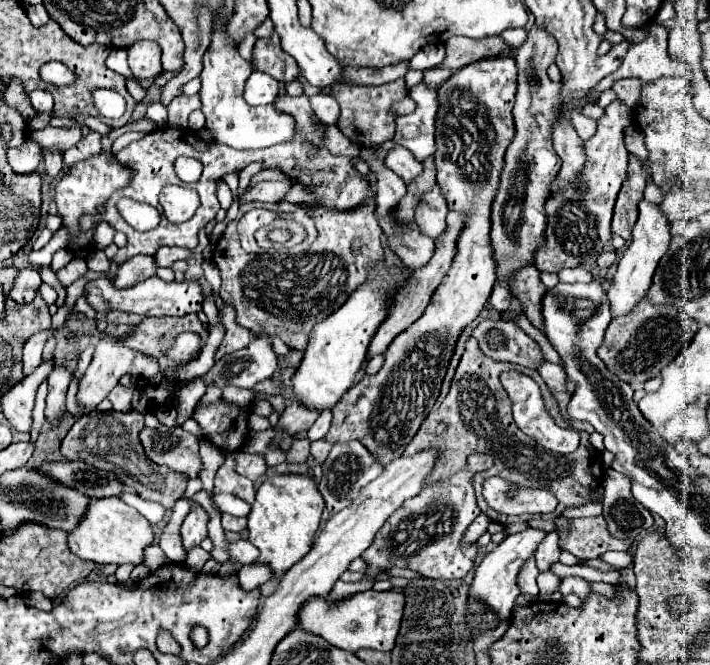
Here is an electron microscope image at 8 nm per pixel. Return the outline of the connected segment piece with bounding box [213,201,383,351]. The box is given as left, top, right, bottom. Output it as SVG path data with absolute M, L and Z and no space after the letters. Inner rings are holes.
M286 201L240 205L237 218L227 225L227 231L223 233L223 239L219 239L219 245L213 253L213 263L221 271L219 297L227 305L235 307L237 323L243 329L251 331L253 335L279 337L291 349L305 351L309 331L319 321L337 311L383 261L383 231L371 211L371 205L353 211L317 209L313 211L313 217L319 237L307 255L251 255L241 249L236 228L241 216L257 207L282 213L307 208L303 203L292 204ZM355 239L361 241L359 253L351 251Z

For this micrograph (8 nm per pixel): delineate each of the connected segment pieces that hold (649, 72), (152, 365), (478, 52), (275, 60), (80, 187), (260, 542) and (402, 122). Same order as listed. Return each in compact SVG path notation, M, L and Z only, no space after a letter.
M661 23L649 25L647 37L641 43L635 43L629 47L619 69L607 75L603 81L599 81L599 85L595 87L597 93L611 89L615 81L627 79L627 77L635 77L645 83L659 77L683 77L691 81L691 67L687 63L673 61L667 55L667 37L669 37L669 31Z
M103 335L101 341L97 343L97 349L95 349L95 355L93 355L89 369L85 371L85 375L79 381L77 405L81 411L75 417L83 417L87 413L93 413L97 409L97 405L107 397L107 393L117 385L117 381L123 373L131 373L133 377L153 377L157 371L159 371L159 365L157 365L157 361L153 361L153 357L147 357L139 351L133 351L133 349L121 345L119 339Z
M451 37L447 41L447 57L443 67L447 69L463 69L463 65L471 65L475 61L513 55L513 47L507 45L501 37L485 37L485 39L469 39L469 37Z
M277 33L255 41L251 65L253 65L253 71L269 73L271 77L275 77L281 83L291 83L291 81L299 79L299 67L297 67L295 59L281 49Z
M97 153L97 155L81 161L81 163L77 163L71 171L67 171L63 175L63 179L55 187L55 201L57 201L59 215L63 217L63 227L69 227L69 231L73 235L77 235L75 241L67 247L69 251L73 251L73 253L89 253L91 251L89 243L91 243L95 229L91 229L87 233L79 233L79 227L77 227L79 217L85 213L97 213L97 205L105 203L117 189L127 187L129 181L131 181L131 171L127 167L119 165L115 161L115 157L111 161L107 161L105 153Z
M275 475L271 479L267 479L255 497L253 509L249 513L249 541L259 549L259 557L253 563L259 565L267 565L271 567L271 573L275 577L283 577L295 563L299 563L311 549L313 537L319 529L321 523L321 513L325 509L325 501L321 497L321 493L317 491L315 483L311 477L303 477L303 475Z
M423 81L409 89L409 97L417 109L395 121L393 141L407 147L419 161L435 153L435 115L439 109L437 89L429 89Z

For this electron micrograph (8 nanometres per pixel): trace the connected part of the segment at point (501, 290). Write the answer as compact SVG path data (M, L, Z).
M497 283L495 289L493 289L493 293L491 293L489 307L491 307L493 311L497 311L497 313L505 313L505 311L509 309L509 305L511 305L511 299L509 299L509 297L511 297L509 291Z

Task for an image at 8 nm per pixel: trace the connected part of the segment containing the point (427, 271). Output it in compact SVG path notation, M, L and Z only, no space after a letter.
M449 211L449 215L447 215L447 227L445 227L445 231L435 239L435 255L429 259L429 263L427 263L425 267L421 267L421 269L417 269L417 271L413 273L413 283L409 285L409 289L407 289L405 293L401 293L401 295L393 301L389 317L383 321L383 325L379 327L379 331L375 333L375 337L373 337L371 345L369 345L369 357L383 355L383 353L387 351L387 347L391 345L391 341L393 341L399 333L403 333L413 321L417 321L417 319L425 313L425 307L429 305L431 295L435 293L435 289L437 289L437 285L441 283L441 279L443 279L443 275L447 273L447 269L451 267L451 261L453 261L453 257L455 257L457 237L459 237L459 233L461 233L461 229L463 229L463 223L465 223L465 217L463 217L463 215L459 215L457 211Z

